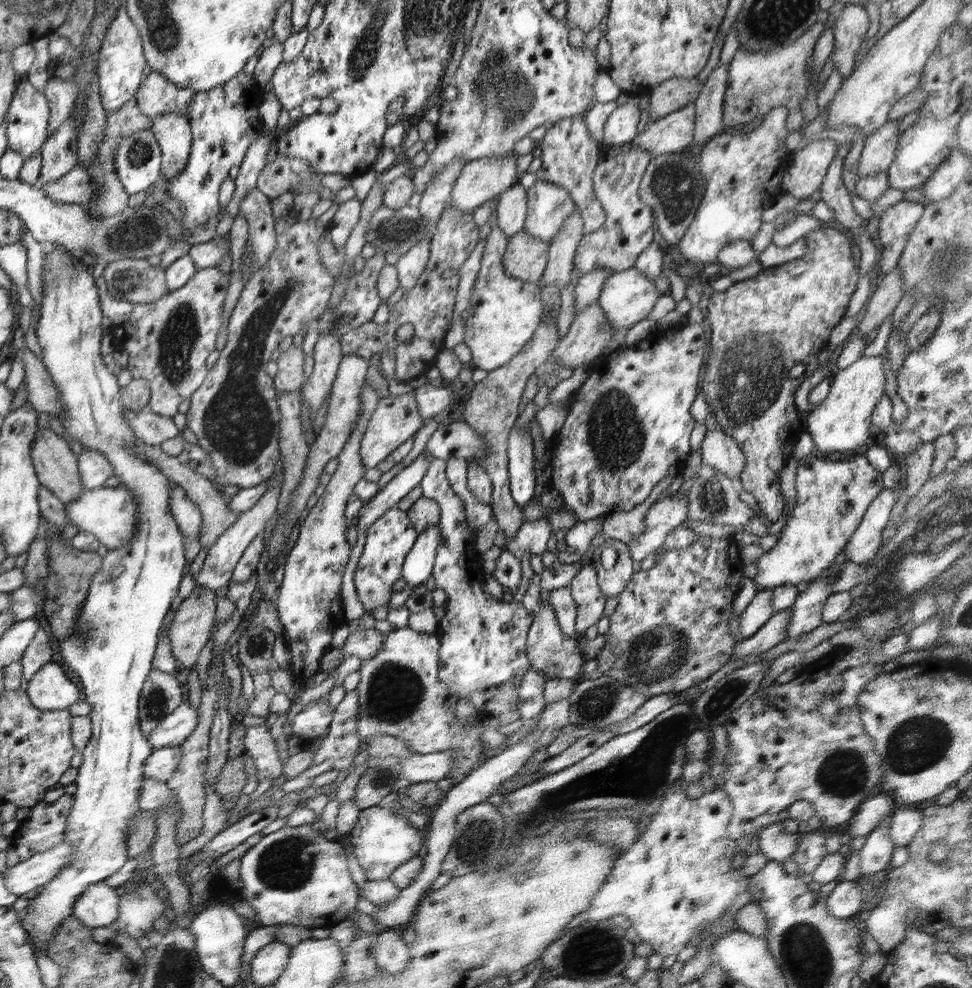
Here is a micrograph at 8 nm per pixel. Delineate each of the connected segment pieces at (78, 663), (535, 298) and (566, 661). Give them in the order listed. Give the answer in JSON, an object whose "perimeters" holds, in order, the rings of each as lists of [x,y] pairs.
{"perimeters":[[[[60,245],[51,246],[48,253],[45,254],[43,260],[43,271],[41,273],[43,276],[43,294],[42,302],[40,302],[40,316],[39,322],[37,324],[36,336],[38,337],[38,344],[42,349],[42,355],[46,369],[48,370],[50,377],[53,378],[54,384],[57,385],[59,391],[60,400],[65,404],[65,416],[63,416],[63,426],[66,429],[65,434],[71,439],[83,446],[84,450],[98,450],[102,452],[106,459],[108,459],[113,465],[114,477],[120,479],[121,484],[124,485],[134,496],[135,500],[138,502],[138,522],[137,522],[137,534],[133,536],[133,539],[125,544],[122,548],[117,548],[116,550],[109,550],[106,556],[103,557],[102,568],[96,571],[92,583],[90,583],[90,589],[88,589],[88,594],[80,611],[77,614],[77,619],[74,621],[73,628],[71,628],[71,633],[67,636],[60,638],[60,654],[64,659],[64,662],[69,666],[70,670],[73,670],[78,674],[80,678],[80,684],[82,684],[82,690],[86,694],[86,702],[92,705],[92,712],[89,717],[92,720],[93,725],[93,736],[86,745],[86,748],[81,750],[82,753],[82,763],[77,768],[77,778],[75,785],[78,788],[77,792],[74,792],[74,806],[70,810],[69,820],[67,828],[65,831],[64,840],[72,843],[76,850],[72,854],[72,860],[70,860],[70,866],[68,868],[62,868],[62,872],[58,872],[57,876],[53,878],[52,881],[44,885],[44,890],[29,901],[26,907],[24,907],[26,914],[24,918],[21,918],[21,924],[25,926],[28,934],[31,934],[31,942],[35,948],[39,946],[46,946],[48,949],[49,944],[54,941],[54,936],[56,936],[56,930],[61,927],[65,920],[70,916],[73,916],[73,908],[76,906],[77,899],[80,898],[81,894],[93,884],[98,882],[103,882],[108,876],[118,872],[124,864],[129,860],[128,852],[128,841],[126,840],[127,832],[129,830],[130,820],[137,816],[137,813],[141,811],[140,808],[140,797],[141,797],[141,787],[144,783],[144,772],[145,772],[145,762],[153,754],[153,745],[149,743],[149,740],[144,735],[144,731],[141,728],[140,719],[140,698],[141,692],[145,686],[145,680],[149,678],[148,672],[152,668],[152,656],[154,656],[154,650],[156,650],[156,642],[158,642],[158,632],[160,632],[160,626],[162,622],[165,622],[172,606],[176,605],[174,598],[178,596],[178,584],[184,576],[184,566],[186,566],[186,558],[184,558],[184,536],[180,536],[180,527],[176,526],[176,519],[173,516],[172,509],[170,509],[169,494],[173,490],[174,482],[161,472],[160,468],[157,468],[156,464],[150,464],[149,460],[145,460],[146,457],[138,451],[138,446],[144,446],[142,442],[138,442],[138,438],[134,437],[134,432],[132,428],[129,427],[128,421],[124,417],[124,405],[122,405],[121,400],[121,389],[117,384],[118,378],[114,376],[111,372],[111,367],[106,366],[104,358],[101,356],[101,340],[102,340],[102,319],[104,319],[104,310],[101,309],[100,292],[97,288],[97,283],[93,277],[93,269],[88,265],[79,261],[72,253],[70,253],[64,247]]],[[[494,211],[488,223],[491,224],[491,233],[486,239],[486,246],[481,258],[481,268],[472,289],[469,311],[471,316],[465,320],[464,344],[472,352],[471,366],[490,373],[501,368],[534,336],[534,332],[541,324],[542,309],[541,287],[537,283],[521,281],[506,274],[503,265],[503,256],[509,241],[497,225],[497,216]]],[[[542,594],[539,608],[533,615],[526,639],[526,652],[531,662],[531,668],[541,672],[547,679],[576,678],[580,672],[583,672],[586,661],[579,641],[576,636],[568,636],[562,632],[550,601],[547,601],[547,597],[544,598],[544,594]]]]}

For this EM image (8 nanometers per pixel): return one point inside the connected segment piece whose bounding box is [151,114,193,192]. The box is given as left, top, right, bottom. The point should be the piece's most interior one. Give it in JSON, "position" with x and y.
{"position":[173,131]}

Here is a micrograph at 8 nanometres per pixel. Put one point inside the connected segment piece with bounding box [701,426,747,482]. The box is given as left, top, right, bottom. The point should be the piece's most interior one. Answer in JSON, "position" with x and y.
{"position":[718,450]}

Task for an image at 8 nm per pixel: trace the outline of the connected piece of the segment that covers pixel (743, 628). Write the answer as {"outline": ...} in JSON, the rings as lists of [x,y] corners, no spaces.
{"outline":[[[758,590],[740,617],[740,636],[753,637],[775,612],[772,590]]]}

